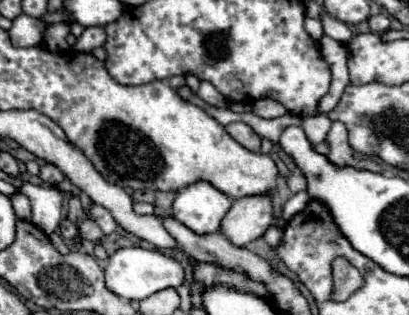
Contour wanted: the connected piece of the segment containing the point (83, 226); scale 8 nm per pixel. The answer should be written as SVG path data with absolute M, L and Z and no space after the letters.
M84 217L80 221L80 237L88 239L88 241L98 241L102 237L102 231L90 217Z

